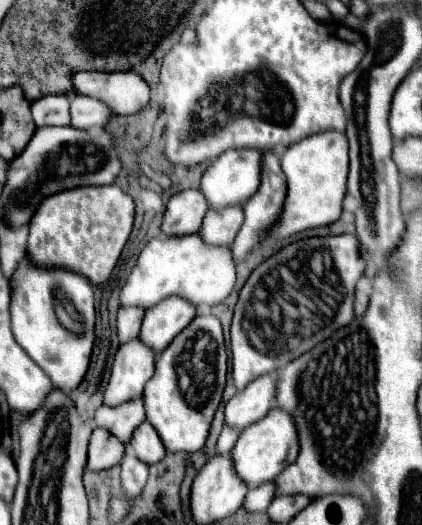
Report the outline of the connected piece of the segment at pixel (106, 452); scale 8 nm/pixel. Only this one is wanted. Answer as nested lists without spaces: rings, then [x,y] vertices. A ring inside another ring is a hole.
[[[100,427],[92,431],[88,447],[88,469],[92,471],[108,469],[112,465],[118,465],[124,455],[126,455],[126,445],[120,443],[120,439],[112,437],[108,431]]]

